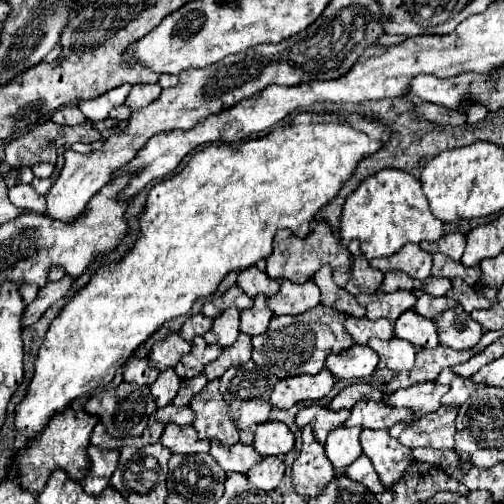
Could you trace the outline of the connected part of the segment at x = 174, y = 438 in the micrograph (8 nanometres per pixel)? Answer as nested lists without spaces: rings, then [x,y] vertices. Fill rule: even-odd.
[[[167,425],[161,435],[161,445],[171,453],[205,453],[209,451],[209,439],[197,439],[197,433],[191,425]]]

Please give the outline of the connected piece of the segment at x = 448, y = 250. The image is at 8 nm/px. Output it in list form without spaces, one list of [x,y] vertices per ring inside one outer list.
[[[449,233],[443,235],[439,241],[435,241],[435,249],[447,257],[451,257],[453,261],[459,261],[465,249],[465,235],[463,233]]]

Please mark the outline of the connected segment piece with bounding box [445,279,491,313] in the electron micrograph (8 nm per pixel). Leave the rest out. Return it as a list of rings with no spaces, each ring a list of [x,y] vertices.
[[[461,279],[451,281],[451,289],[445,293],[445,297],[461,303],[467,313],[471,313],[473,309],[489,309],[491,307],[491,303],[481,293],[477,293],[473,287],[465,285],[465,281],[461,281]]]

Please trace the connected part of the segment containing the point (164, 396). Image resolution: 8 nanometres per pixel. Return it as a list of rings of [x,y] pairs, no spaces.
[[[173,369],[159,373],[157,381],[151,385],[151,397],[157,403],[157,407],[169,405],[173,401],[173,397],[177,395],[179,385],[181,385],[181,379],[177,377],[177,373]]]

